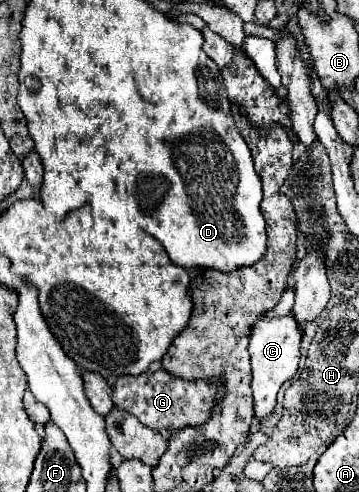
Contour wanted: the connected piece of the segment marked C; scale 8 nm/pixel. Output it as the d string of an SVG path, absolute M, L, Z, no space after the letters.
M294 314L286 316L262 316L250 334L250 360L252 360L252 392L254 392L254 412L256 418L264 420L266 416L272 414L276 406L276 394L280 386L292 378L298 370L298 360L300 360L300 324L294 318Z

